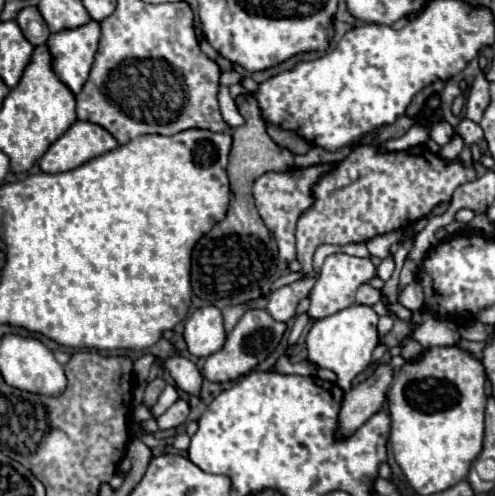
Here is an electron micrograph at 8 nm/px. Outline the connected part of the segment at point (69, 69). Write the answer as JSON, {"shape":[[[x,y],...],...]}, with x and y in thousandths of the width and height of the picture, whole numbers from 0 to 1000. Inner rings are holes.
{"shape":[[[182,42],[158,58],[105,67],[93,83],[109,147],[149,192],[162,188],[178,159],[198,83],[202,50],[194,42]]]}

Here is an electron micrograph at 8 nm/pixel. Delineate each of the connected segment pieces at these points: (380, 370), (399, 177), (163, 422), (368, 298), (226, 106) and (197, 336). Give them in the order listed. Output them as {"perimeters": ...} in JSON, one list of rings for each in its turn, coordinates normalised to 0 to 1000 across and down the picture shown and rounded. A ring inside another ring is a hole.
{"perimeters":[[[[764,736],[739,768],[723,772],[695,796],[679,857],[679,885],[707,881],[727,857],[735,857],[735,849],[743,849],[743,841],[752,841],[772,821],[788,764],[792,740]]],[[[719,292],[707,313],[675,333],[634,377],[630,377],[630,421],[618,421],[606,433],[606,446],[598,450],[598,494],[602,494],[602,526],[610,530],[606,550],[614,558],[634,558],[634,538],[630,538],[630,514],[642,494],[663,490],[663,494],[703,494],[703,490],[735,490],[760,474],[816,462],[828,450],[861,438],[885,409],[909,405],[913,389],[925,373],[958,365],[962,361],[962,341],[954,329],[954,304],[933,300],[929,313],[913,325],[901,325],[881,313],[869,317],[861,313],[836,313],[832,304],[780,304],[764,308],[756,292]]],[[[360,804],[335,833],[327,833],[327,837],[315,845],[315,849],[319,849],[319,861],[323,861],[323,865],[356,865],[356,861],[364,861],[364,857],[376,849],[380,829],[384,829],[380,813],[368,808],[368,804]]],[[[735,571],[735,575],[719,587],[719,611],[723,611],[723,615],[743,615],[743,619],[752,619],[752,615],[764,611],[764,607],[768,607],[768,587],[756,583],[756,579],[747,579],[743,571]]],[[[448,171],[448,175],[442,177],[440,206],[448,236],[465,256],[481,256],[481,252],[493,248],[489,232],[481,228],[481,220],[477,220],[477,212],[473,212],[473,200],[469,200],[465,188],[461,188],[461,175]]],[[[432,615],[396,623],[372,655],[372,683],[380,708],[396,720],[420,720],[444,708],[457,688],[444,623],[436,623]]]]}

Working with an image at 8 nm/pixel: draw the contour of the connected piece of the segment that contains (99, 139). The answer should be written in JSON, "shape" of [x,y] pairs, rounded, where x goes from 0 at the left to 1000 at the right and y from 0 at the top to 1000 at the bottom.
{"shape":[[[154,244],[81,321],[89,349],[125,349],[238,296],[238,284],[202,252]]]}

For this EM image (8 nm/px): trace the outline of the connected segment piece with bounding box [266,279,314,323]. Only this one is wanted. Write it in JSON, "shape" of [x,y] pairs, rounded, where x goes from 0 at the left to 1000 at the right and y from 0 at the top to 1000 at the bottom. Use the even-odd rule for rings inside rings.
{"shape":[[[606,563],[606,567],[578,575],[578,579],[558,583],[545,595],[545,607],[541,607],[541,619],[537,619],[541,631],[549,635],[549,643],[570,647],[570,651],[590,643],[594,631],[598,631],[598,615],[626,591],[630,575],[634,575],[630,563]]]}

